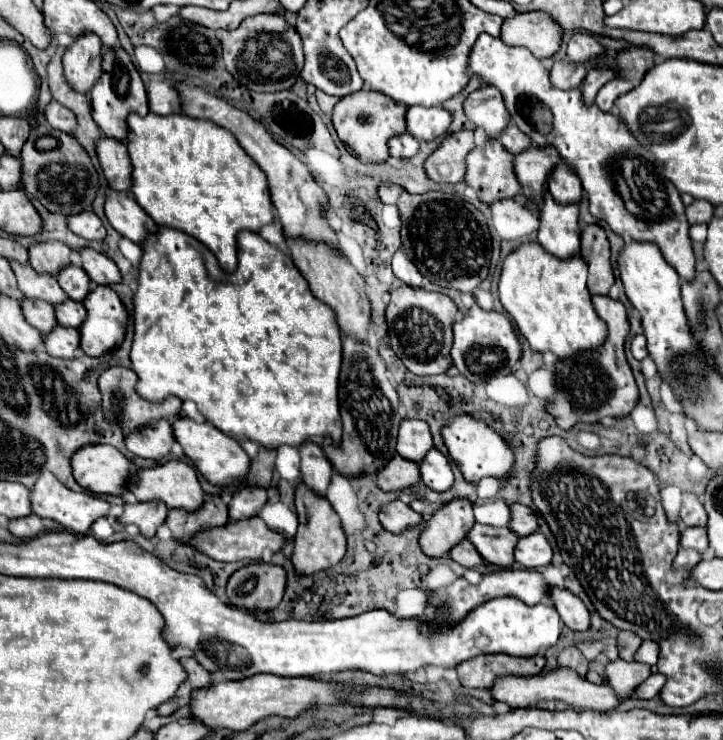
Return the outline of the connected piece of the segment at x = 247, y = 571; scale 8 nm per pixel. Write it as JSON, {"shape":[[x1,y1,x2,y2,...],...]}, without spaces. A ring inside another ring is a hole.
{"shape":[[257,562,237,570,227,582,231,606,249,612,269,612,283,600,285,570,281,566]]}

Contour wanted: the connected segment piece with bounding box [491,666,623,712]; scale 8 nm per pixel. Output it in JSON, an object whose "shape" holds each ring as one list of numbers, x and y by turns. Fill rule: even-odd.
{"shape":[[561,666,557,670,551,670,547,674,539,674,539,676,521,676,521,678,503,676,503,678,497,678,493,688,491,688,491,694,493,694,495,700,501,700,501,702,509,704,509,708,521,708,521,706,527,708,527,706,537,704,539,700,563,700,565,704,569,704,577,710,611,712,623,702,623,698,619,698,609,684,601,684,601,686,591,684,589,680,579,678,575,674,575,670,561,668]]}

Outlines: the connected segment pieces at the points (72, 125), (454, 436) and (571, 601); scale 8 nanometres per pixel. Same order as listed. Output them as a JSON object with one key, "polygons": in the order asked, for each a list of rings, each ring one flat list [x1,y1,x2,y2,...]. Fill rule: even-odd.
{"polygons":[[[55,100,45,108,45,118,51,124,51,128,61,130,61,132,71,134,77,128,77,116,69,108,65,108,63,104,59,104]],[[461,414,449,426,443,428,443,440,449,450,449,456,455,460,455,464,459,466,467,482,477,484,481,478,487,478,487,476,497,478,497,480,509,478,511,468,515,464,515,454,511,446,497,432,493,432,487,424,475,420,473,416]],[[551,588,549,600,553,600,553,606,557,608,565,626,569,626,571,630,577,630,577,632,585,632,591,628,591,614,585,608,585,604,581,602,581,598,577,598,569,590]]]}

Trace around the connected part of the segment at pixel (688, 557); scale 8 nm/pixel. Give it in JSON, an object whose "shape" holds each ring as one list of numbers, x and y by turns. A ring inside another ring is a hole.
{"shape":[[681,548,679,554,677,554,675,560,673,560,673,568,675,568,675,570,679,570,679,568,683,568,683,570,693,570,699,560,701,560,701,554,699,554,699,552,695,552,695,550,683,550,683,548]]}

